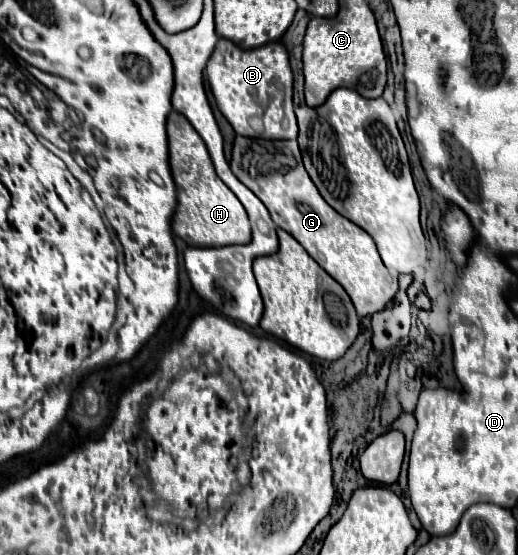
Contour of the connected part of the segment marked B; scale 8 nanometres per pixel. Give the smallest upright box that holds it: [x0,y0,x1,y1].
[207,39,297,139]

